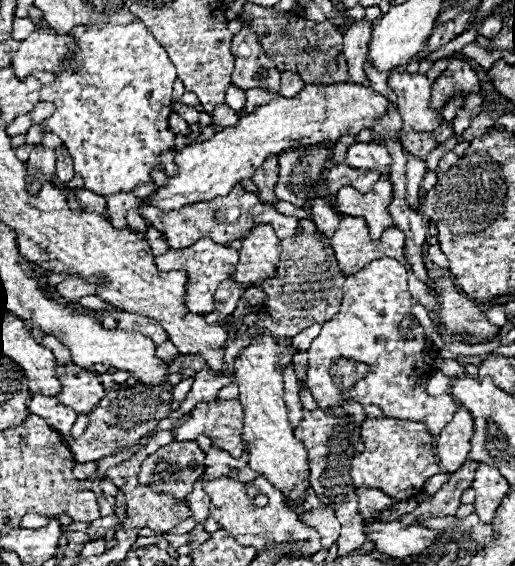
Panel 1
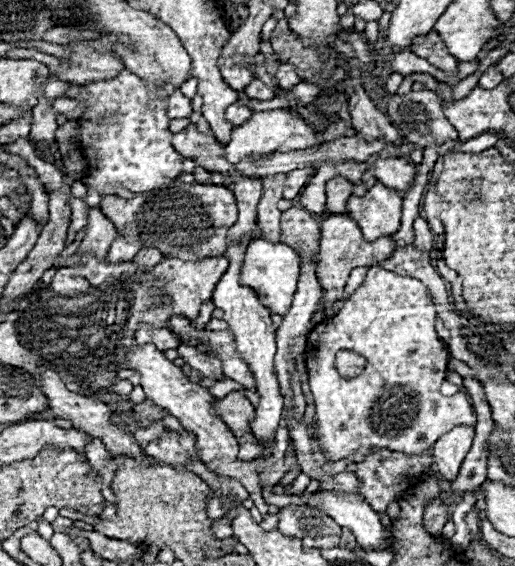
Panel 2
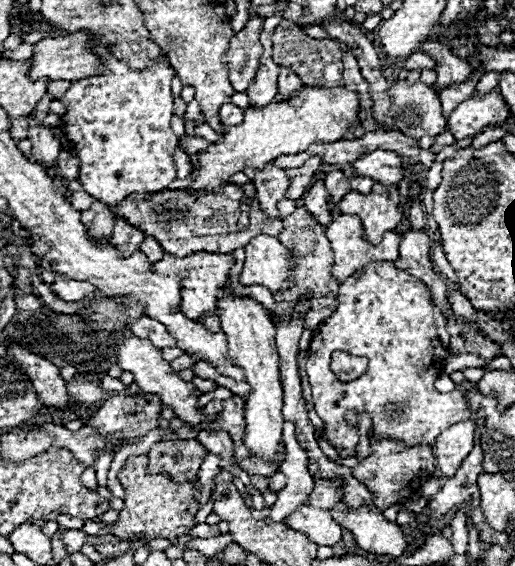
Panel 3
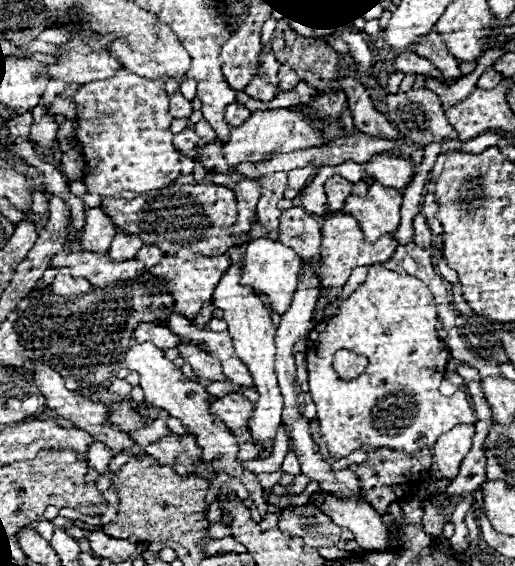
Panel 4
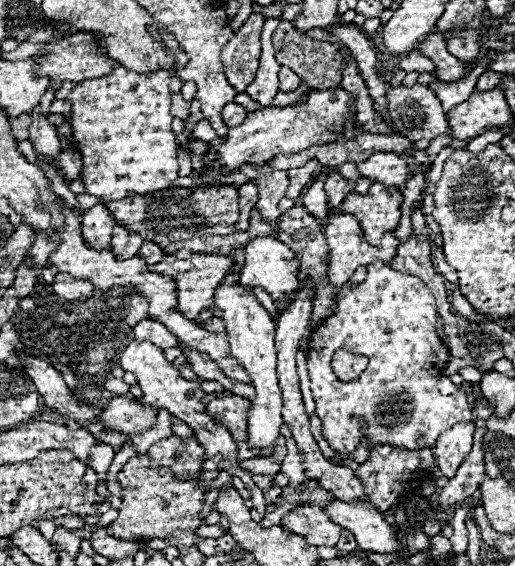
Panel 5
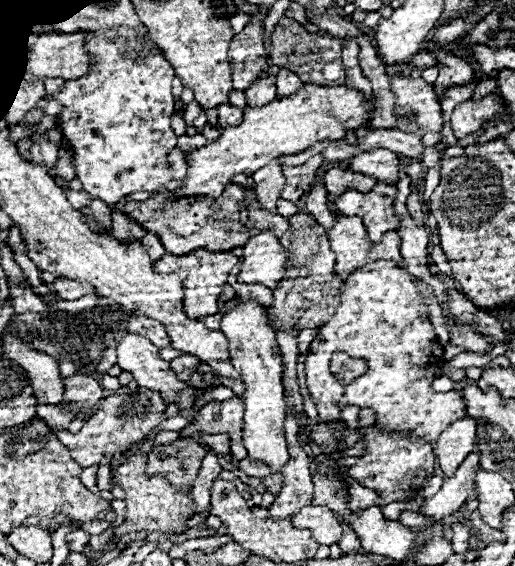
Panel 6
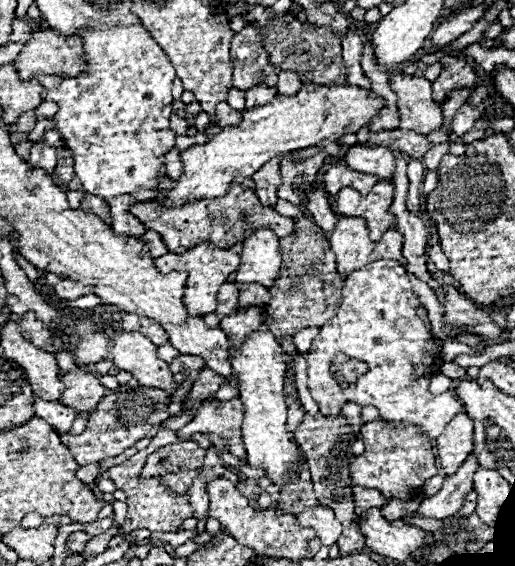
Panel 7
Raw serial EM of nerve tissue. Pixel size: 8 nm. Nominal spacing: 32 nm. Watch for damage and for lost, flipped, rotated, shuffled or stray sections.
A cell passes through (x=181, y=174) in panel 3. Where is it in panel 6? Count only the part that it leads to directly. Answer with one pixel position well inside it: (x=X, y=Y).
(x=177, y=160)

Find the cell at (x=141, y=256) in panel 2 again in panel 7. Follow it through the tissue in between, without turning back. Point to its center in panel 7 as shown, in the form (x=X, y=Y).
(x=154, y=241)

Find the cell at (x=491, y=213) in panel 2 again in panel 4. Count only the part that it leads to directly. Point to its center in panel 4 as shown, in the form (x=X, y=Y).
(x=499, y=228)

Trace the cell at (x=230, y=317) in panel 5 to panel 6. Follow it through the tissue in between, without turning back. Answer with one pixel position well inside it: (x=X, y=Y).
(x=253, y=348)

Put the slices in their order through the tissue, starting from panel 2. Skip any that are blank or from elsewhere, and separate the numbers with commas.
2, 4, 5, 3, 6, 7, 1

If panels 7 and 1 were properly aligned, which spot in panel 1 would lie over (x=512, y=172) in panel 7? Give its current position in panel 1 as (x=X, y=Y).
(x=512, y=172)

